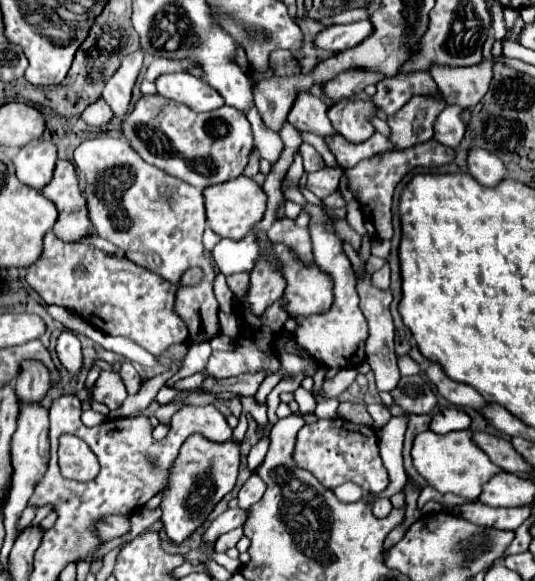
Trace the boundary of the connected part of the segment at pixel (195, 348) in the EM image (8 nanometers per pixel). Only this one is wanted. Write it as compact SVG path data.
M209 340L190 345L182 368L167 381L166 386L172 387L178 380L203 371L211 353Z

